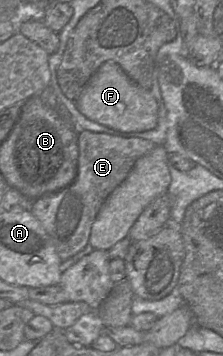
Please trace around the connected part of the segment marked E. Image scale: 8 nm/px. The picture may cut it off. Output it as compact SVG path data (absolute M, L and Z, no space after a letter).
M79 130L77 176L74 182L61 194L35 202L30 209L51 238L62 262L86 247L92 224L106 198L126 179L136 161L154 147L156 144L146 139Z

